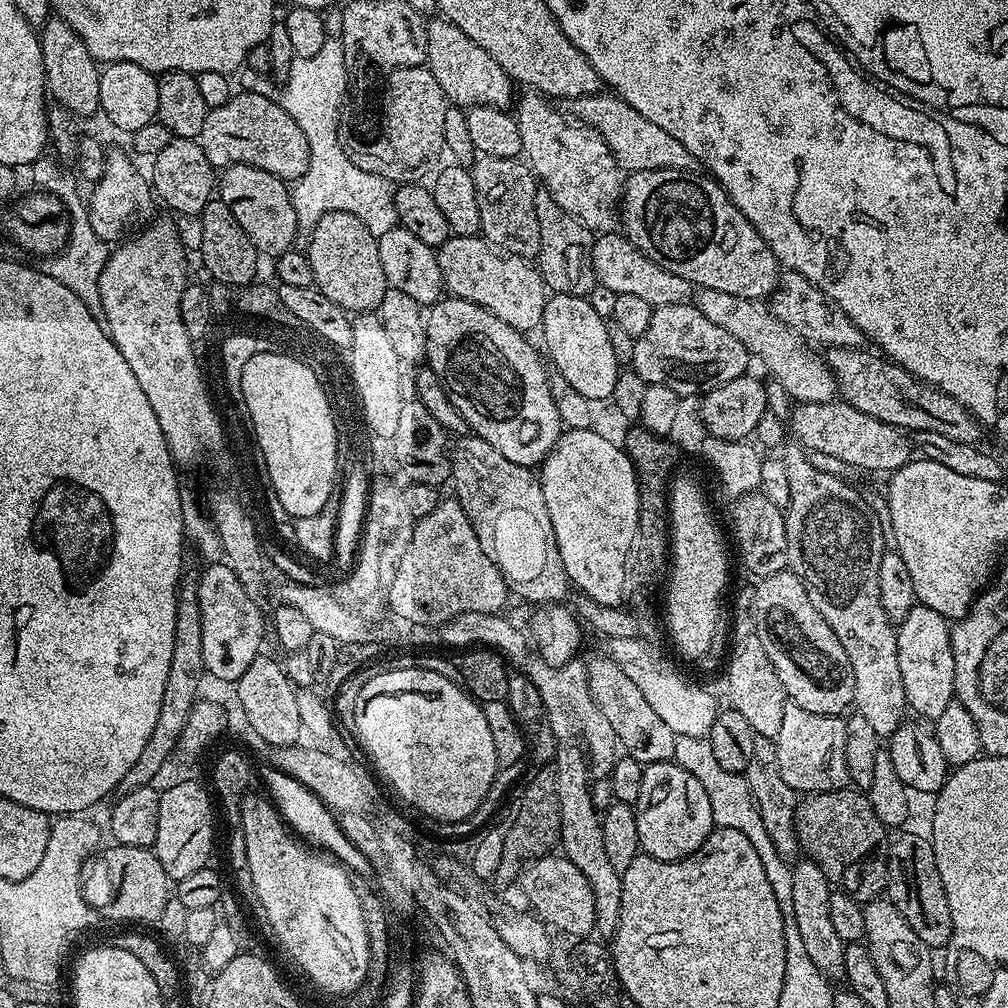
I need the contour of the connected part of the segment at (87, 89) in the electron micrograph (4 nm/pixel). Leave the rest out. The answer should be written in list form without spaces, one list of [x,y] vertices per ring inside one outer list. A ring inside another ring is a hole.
[[[49,18],[39,29],[40,45],[42,46],[42,66],[44,82],[49,97],[57,100],[65,113],[76,116],[92,116],[100,112],[98,98],[98,82],[100,81],[101,65],[86,50],[86,42],[70,30],[70,26],[59,18]]]

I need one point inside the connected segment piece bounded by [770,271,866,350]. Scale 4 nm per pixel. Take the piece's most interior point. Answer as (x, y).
(797, 301)

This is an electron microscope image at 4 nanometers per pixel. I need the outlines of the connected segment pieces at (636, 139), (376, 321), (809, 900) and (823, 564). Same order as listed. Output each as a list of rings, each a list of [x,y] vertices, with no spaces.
[[[597,94],[583,96],[575,101],[575,119],[579,123],[587,124],[608,143],[610,150],[616,156],[616,163],[625,173],[631,174],[642,170],[682,170],[687,172],[697,167],[698,161],[678,138],[673,138],[662,126],[650,122],[650,118],[642,118],[634,106],[615,94]]]
[[[356,314],[351,317],[352,348],[347,361],[355,365],[355,377],[351,381],[355,399],[360,399],[360,412],[364,415],[364,424],[384,442],[391,441],[395,428],[398,426],[398,414],[402,411],[404,401],[399,393],[402,383],[400,371],[402,365],[397,352],[386,334],[386,326],[382,326],[379,315]]]
[[[797,859],[791,865],[794,887],[790,889],[790,898],[794,902],[794,922],[798,922],[798,934],[802,934],[802,943],[809,957],[822,970],[822,974],[830,982],[844,980],[844,946],[845,941],[838,938],[832,921],[833,885],[828,883],[826,874],[812,860]]]
[[[799,447],[796,448],[782,456],[786,466],[786,479],[790,482],[790,502],[783,509],[788,568],[804,583],[806,594],[810,594],[810,602],[814,602],[814,610],[818,610],[818,614],[826,618],[838,642],[842,642],[846,658],[850,658],[850,666],[854,670],[855,711],[866,718],[881,738],[886,738],[897,731],[905,721],[904,714],[909,711],[906,686],[902,686],[902,670],[898,666],[896,628],[882,606],[878,584],[878,568],[882,562],[882,554],[886,551],[886,528],[882,520],[880,525],[879,518],[872,513],[863,494],[858,489],[851,488],[844,476],[828,474],[818,470],[816,466],[810,466],[807,455]]]

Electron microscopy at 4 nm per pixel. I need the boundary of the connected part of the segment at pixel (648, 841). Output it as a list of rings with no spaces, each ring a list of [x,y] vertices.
[[[675,762],[650,764],[645,767],[642,774],[642,794],[638,794],[638,802],[634,809],[640,848],[647,855],[659,860],[687,860],[688,855],[698,851],[706,837],[714,831],[710,798],[706,790],[702,790],[702,782],[698,782],[694,774],[690,774],[681,764]]]

